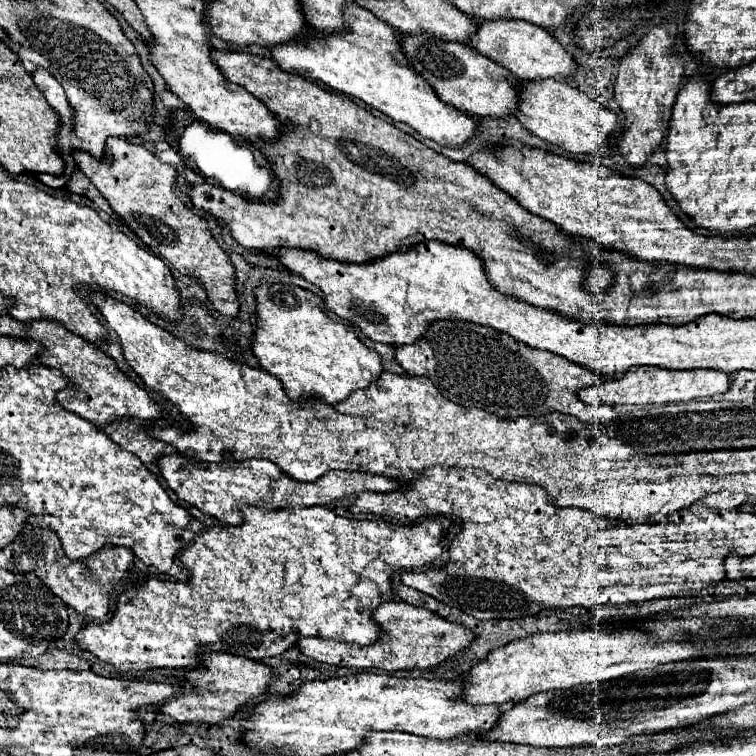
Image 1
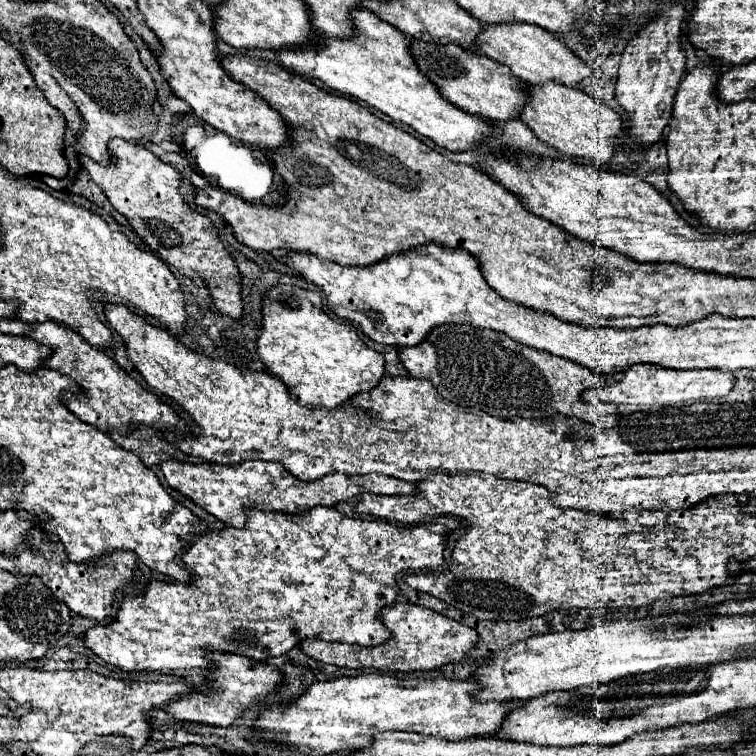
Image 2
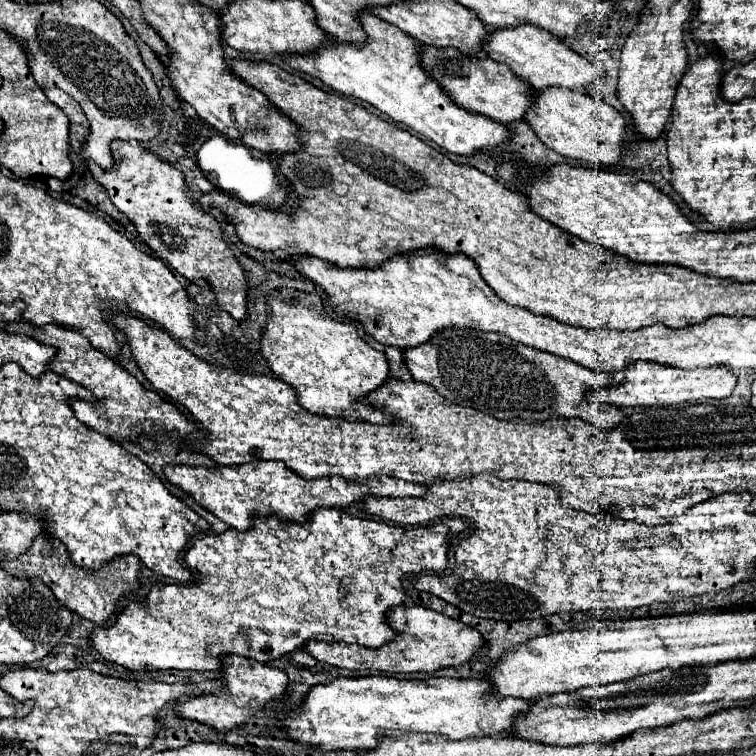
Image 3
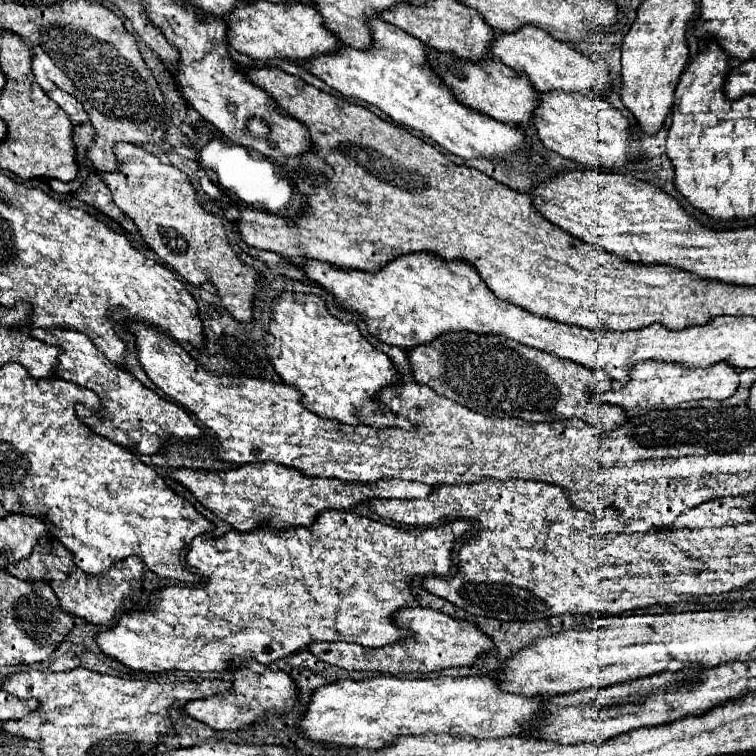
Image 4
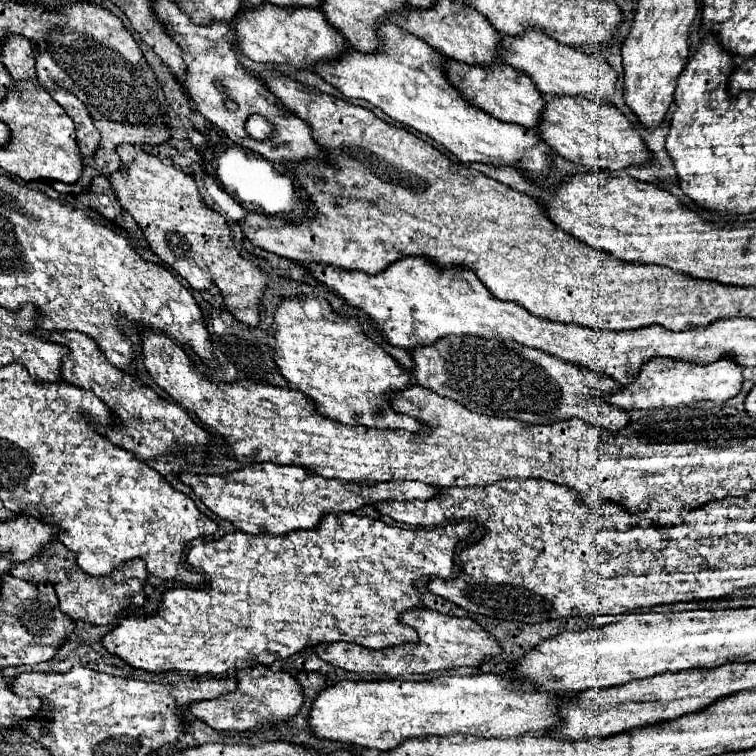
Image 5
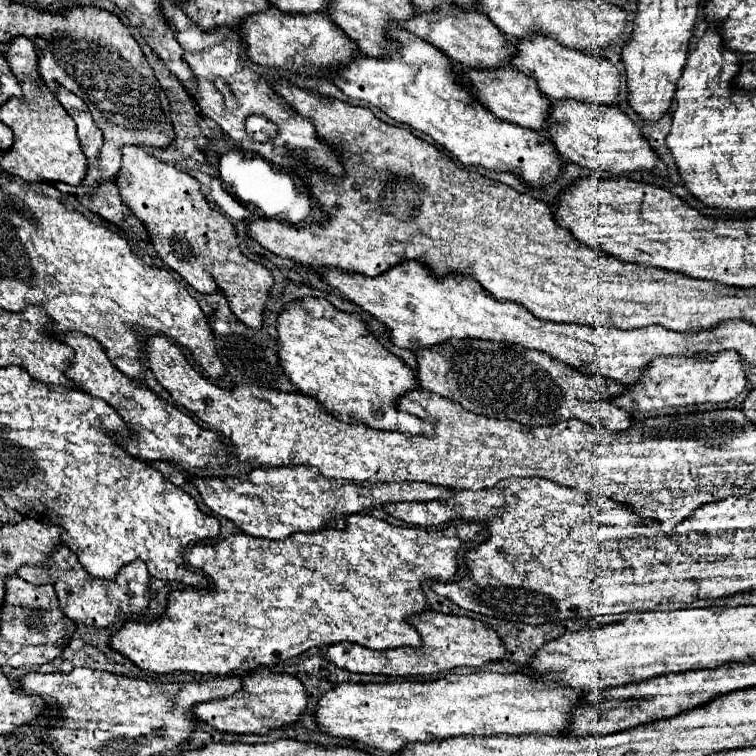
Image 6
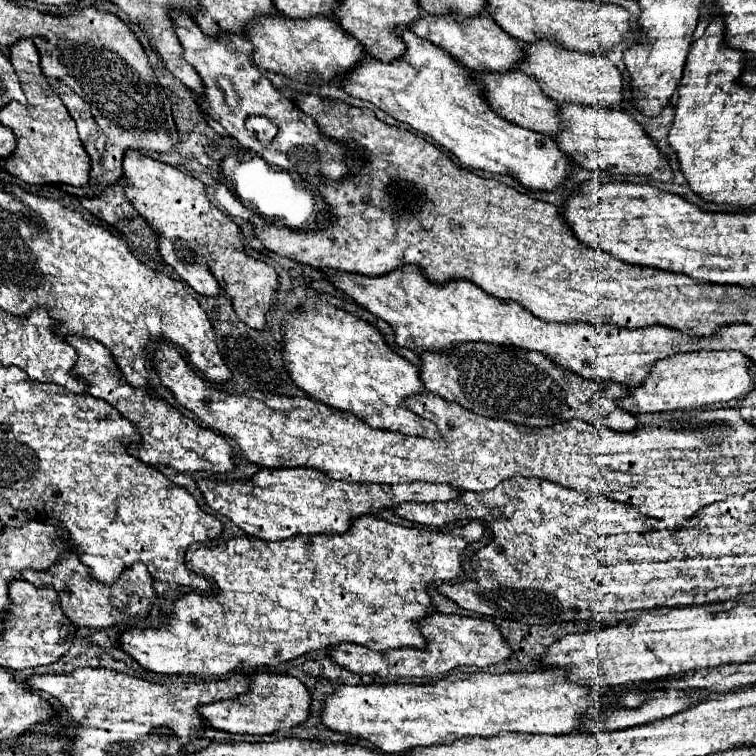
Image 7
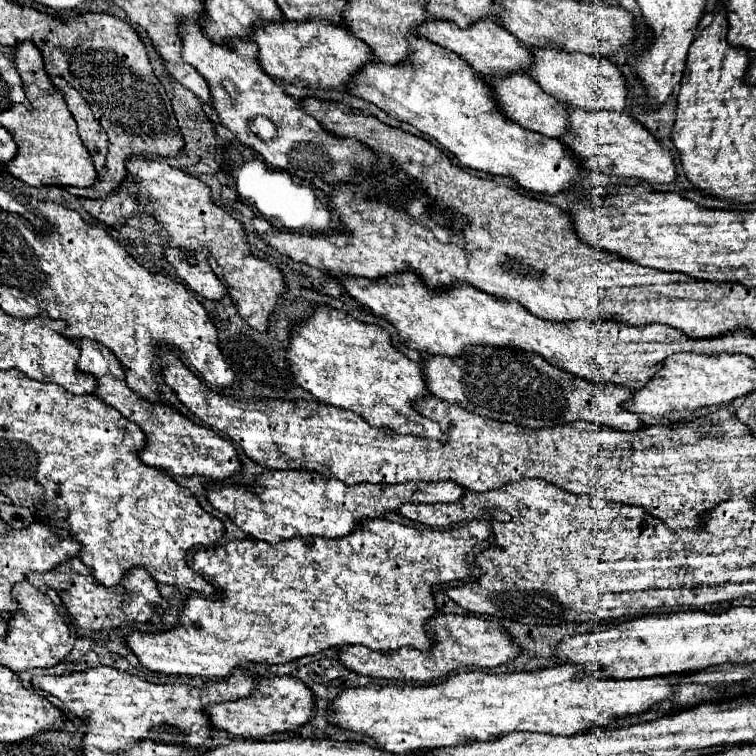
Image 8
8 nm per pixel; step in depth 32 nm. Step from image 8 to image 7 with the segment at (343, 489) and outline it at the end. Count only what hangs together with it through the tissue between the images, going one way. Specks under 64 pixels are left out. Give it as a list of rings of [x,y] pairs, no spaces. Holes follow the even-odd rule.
[[[260,468],[250,480],[198,480],[198,488],[206,500],[206,504],[220,512],[222,516],[230,518],[240,530],[246,534],[278,542],[296,534],[334,534],[346,532],[350,528],[350,518],[372,514],[376,510],[398,506],[402,502],[448,502],[454,500],[460,492],[450,484],[428,484],[428,482],[410,482],[410,484],[348,484],[342,480],[332,480],[316,468]]]

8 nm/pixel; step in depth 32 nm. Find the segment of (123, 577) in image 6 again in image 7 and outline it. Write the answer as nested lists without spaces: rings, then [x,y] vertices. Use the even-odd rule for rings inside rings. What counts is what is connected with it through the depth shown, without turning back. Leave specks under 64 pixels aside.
[[[64,552],[60,562],[52,564],[48,570],[24,570],[22,578],[38,588],[52,586],[58,592],[60,606],[64,614],[72,620],[74,626],[88,626],[88,628],[110,628],[118,624],[142,624],[150,616],[150,606],[156,600],[152,588],[152,576],[144,564],[136,562],[120,574],[114,584],[104,584],[90,576],[88,568],[78,560],[74,552]]]

